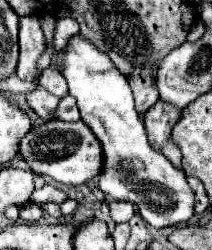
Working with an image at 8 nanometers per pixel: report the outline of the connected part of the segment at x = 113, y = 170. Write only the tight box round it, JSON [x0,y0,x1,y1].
[61,34,193,228]

